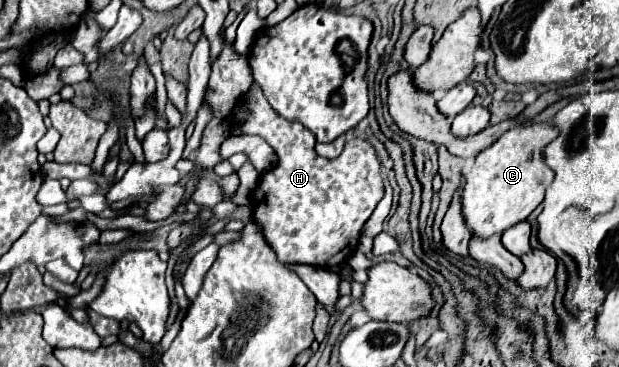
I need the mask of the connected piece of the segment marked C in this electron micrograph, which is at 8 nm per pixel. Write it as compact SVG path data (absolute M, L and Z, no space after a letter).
M533 122L507 130L495 144L481 152L465 174L461 204L465 224L481 238L503 234L513 224L525 220L543 200L545 188L553 182L553 170L543 162L545 146L557 138L553 122Z

